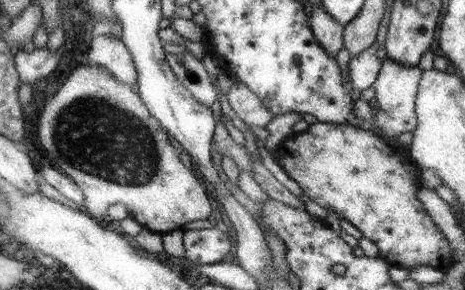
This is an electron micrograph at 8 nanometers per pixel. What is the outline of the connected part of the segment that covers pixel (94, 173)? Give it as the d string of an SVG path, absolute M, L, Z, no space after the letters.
M100 65L96 66L78 66L67 77L67 80L60 85L56 94L48 99L42 107L42 112L38 116L38 126L36 127L36 139L40 143L40 147L46 151L46 155L50 157L49 164L62 171L64 175L68 175L70 179L81 189L83 195L83 205L86 213L90 215L94 221L106 219L106 209L114 203L122 203L127 209L127 215L134 219L136 223L139 223L144 230L148 230L156 233L166 233L175 229L184 230L184 224L190 221L196 221L196 219L207 219L210 215L210 201L204 193L204 185L201 183L199 176L195 171L190 171L184 167L178 160L177 153L168 140L168 135L160 127L160 124L148 113L146 106L142 103L142 100L138 97L138 94L134 93L130 86L126 83L120 83L116 81L106 69L102 69Z

